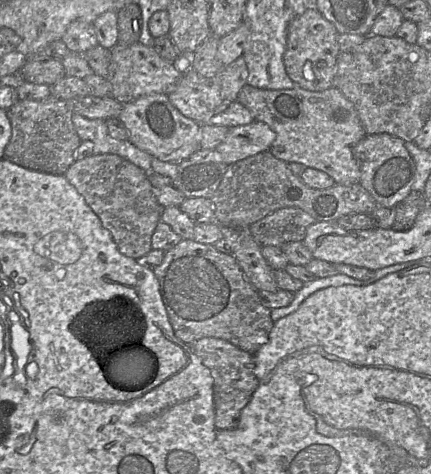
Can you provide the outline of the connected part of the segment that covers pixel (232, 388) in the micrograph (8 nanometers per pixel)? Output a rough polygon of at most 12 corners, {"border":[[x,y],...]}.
{"border":[[215,337],[192,349],[213,377],[216,430],[258,387],[254,355]]}

